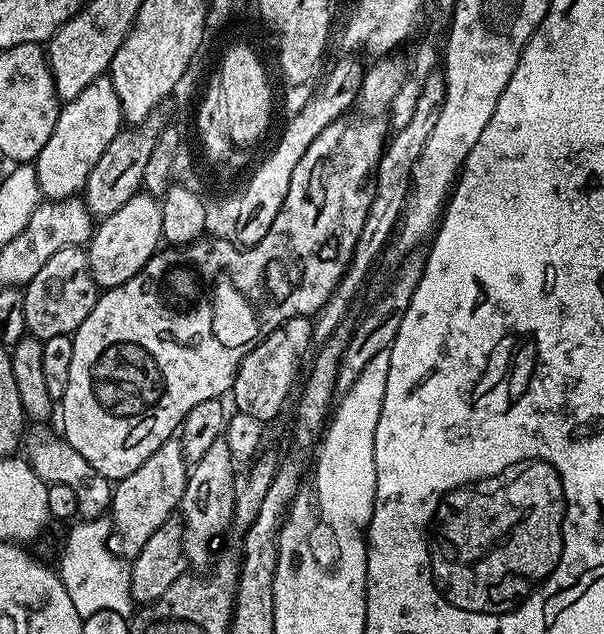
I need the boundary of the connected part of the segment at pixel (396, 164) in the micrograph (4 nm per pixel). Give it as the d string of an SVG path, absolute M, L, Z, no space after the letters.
M435 69L421 80L418 97L416 99L416 109L408 121L397 130L389 140L382 152L382 159L378 162L378 170L374 180L374 196L372 205L368 205L368 217L364 217L364 229L360 229L360 237L356 237L356 249L350 258L350 264L346 266L341 281L336 285L332 297L324 301L324 305L319 309L318 314L313 316L314 334L312 336L315 344L321 345L332 337L335 329L343 326L347 322L346 314L350 311L350 305L354 301L358 290L362 287L362 282L366 279L366 274L370 271L370 266L377 259L378 254L383 254L388 242L393 236L399 219L402 217L402 210L406 207L406 199L410 196L410 182L412 181L412 169L424 149L424 141L428 141L428 133L432 133L432 125L436 125L436 117L440 105L444 101L446 92L446 77L441 70Z

